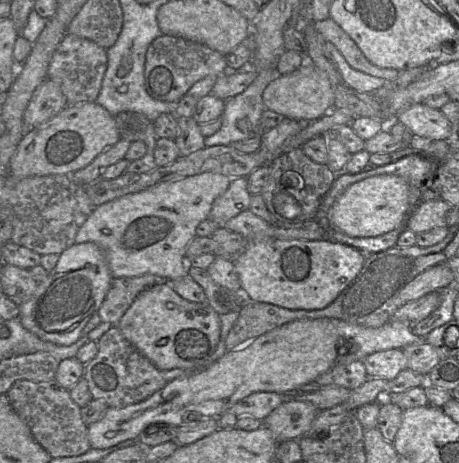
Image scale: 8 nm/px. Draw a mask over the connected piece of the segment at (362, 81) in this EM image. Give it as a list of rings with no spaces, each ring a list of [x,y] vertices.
[[[326,41],[326,47],[331,53],[344,81],[354,90],[361,93],[374,93],[387,83],[382,78],[374,77],[352,68],[331,42]]]

